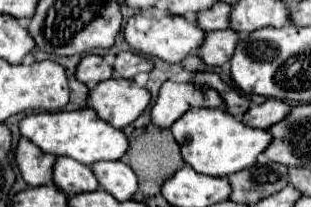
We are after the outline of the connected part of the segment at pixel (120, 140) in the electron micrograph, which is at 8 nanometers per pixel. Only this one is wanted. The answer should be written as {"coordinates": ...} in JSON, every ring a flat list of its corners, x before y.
{"coordinates":[[76,109,76,111,56,111,56,113,34,113,20,121,20,135,36,143,44,153,56,157,72,157,84,165,92,165,96,161,116,161,126,153,128,139,120,129,110,127,110,123,102,121,92,109]]}

